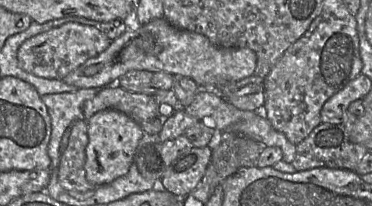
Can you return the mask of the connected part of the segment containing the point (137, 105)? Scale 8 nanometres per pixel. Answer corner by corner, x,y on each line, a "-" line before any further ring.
112,84
84,103
81,120
86,122
95,113
107,109
120,111
139,125
160,117
154,95
133,93

